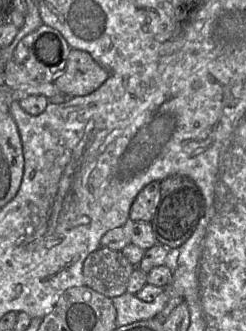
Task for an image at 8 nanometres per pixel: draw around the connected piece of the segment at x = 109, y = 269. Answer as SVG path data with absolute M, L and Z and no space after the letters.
M101 247L91 252L83 263L84 284L112 299L127 292L135 268L120 251Z

